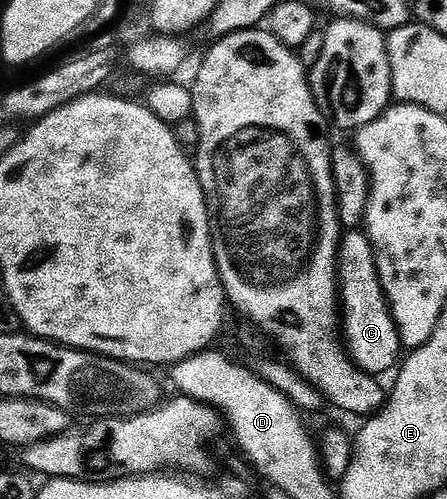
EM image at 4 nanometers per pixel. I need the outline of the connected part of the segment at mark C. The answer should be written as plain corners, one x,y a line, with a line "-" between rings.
349,231
342,236
337,276
339,313
343,318
343,331
345,327
343,345
349,356
364,373
382,375
381,373
387,372
388,369
396,370
403,357
403,346
377,274
373,244
364,232

